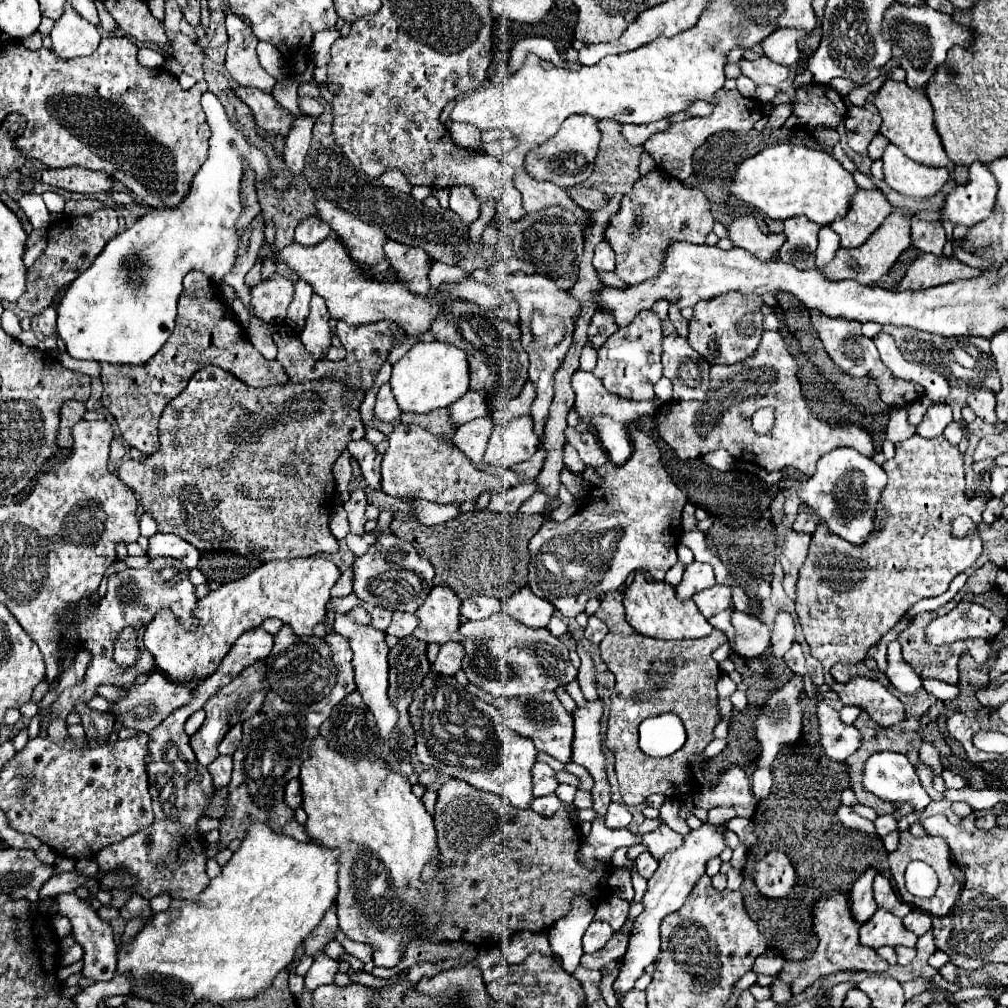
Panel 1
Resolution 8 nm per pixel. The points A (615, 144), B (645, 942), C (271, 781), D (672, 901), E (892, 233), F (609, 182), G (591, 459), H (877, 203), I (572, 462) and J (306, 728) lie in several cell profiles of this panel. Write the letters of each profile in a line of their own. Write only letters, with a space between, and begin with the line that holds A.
A F
B D
C J
E
G
H
I

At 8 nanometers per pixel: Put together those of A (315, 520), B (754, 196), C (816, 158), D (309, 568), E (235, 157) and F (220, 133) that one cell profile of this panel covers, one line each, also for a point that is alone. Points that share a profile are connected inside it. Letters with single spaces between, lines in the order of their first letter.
A
B C
D
E F

